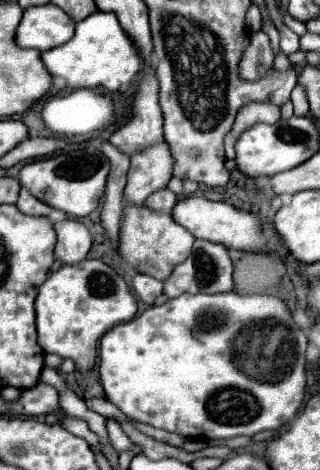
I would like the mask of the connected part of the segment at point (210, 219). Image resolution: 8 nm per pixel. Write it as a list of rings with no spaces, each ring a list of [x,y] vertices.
[[[187,196],[185,200],[179,200],[175,204],[171,216],[177,224],[187,228],[195,238],[217,242],[227,248],[245,250],[245,252],[265,252],[267,250],[267,238],[263,234],[263,224],[259,222],[259,218],[253,216],[251,212],[237,210],[231,204],[211,202],[203,196]]]

